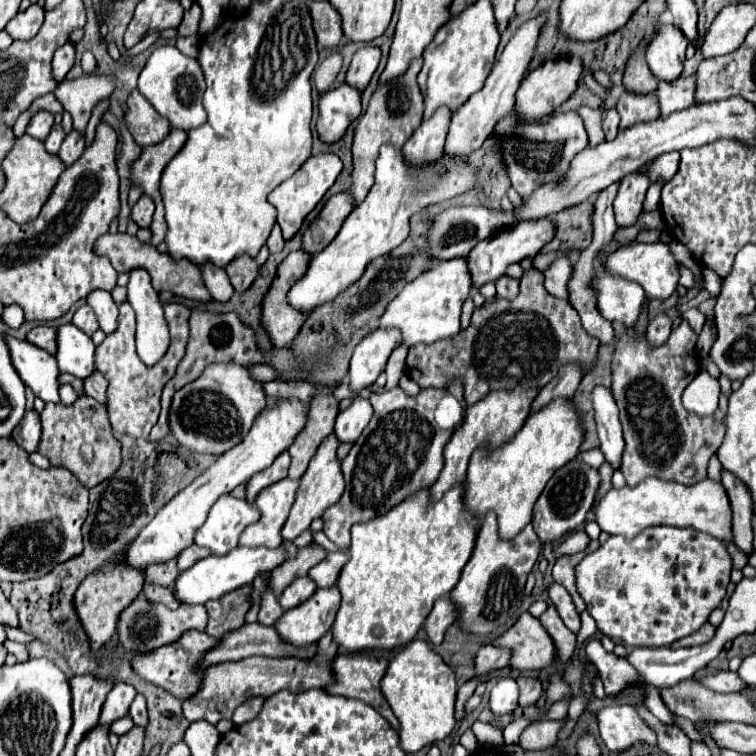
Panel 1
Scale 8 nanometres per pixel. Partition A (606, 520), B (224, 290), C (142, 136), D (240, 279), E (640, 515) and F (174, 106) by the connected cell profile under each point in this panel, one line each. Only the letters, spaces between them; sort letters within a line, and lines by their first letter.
A E
B
C
D
F

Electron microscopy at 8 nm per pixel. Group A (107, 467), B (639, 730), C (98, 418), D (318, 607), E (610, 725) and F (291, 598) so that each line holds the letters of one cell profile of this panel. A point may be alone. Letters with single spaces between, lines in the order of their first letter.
A C
B E
D
F

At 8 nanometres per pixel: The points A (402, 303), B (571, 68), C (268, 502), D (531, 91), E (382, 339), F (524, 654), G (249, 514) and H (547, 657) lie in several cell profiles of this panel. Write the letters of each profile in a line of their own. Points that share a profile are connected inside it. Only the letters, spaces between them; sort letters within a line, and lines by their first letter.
A
B D
C
E
F H
G

